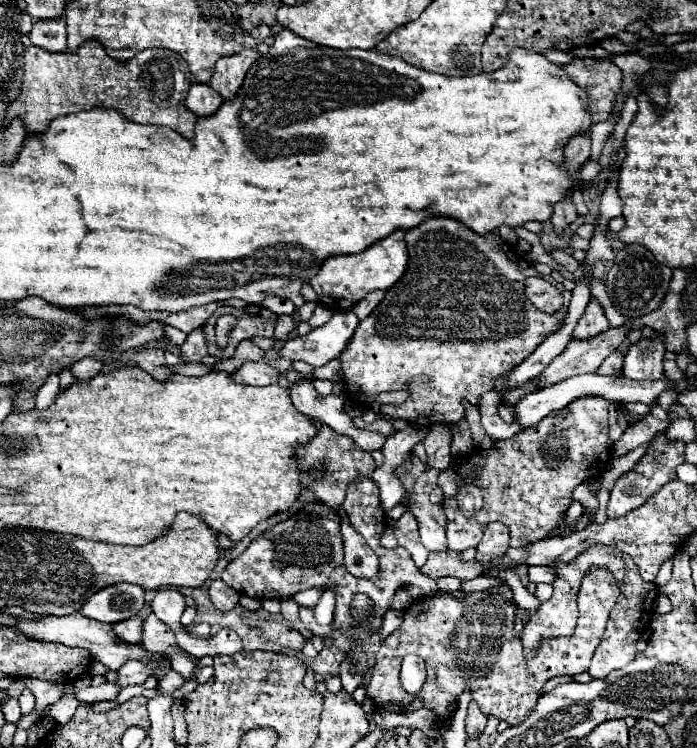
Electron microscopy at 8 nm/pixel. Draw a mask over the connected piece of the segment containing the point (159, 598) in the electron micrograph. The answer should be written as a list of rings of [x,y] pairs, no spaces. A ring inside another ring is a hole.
[[[159,590],[151,602],[153,612],[157,614],[157,618],[161,622],[165,622],[171,628],[179,628],[179,618],[185,612],[187,604],[185,604],[185,596],[181,596],[181,592],[177,590]]]

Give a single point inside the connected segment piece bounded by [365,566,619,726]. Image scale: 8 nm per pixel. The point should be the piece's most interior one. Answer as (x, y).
(468, 643)

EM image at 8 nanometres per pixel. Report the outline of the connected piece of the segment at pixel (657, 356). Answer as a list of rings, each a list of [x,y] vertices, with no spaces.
[[[661,336],[657,340],[647,340],[643,338],[639,344],[633,344],[625,356],[623,362],[623,376],[629,380],[663,380],[663,354],[665,354],[665,346]]]

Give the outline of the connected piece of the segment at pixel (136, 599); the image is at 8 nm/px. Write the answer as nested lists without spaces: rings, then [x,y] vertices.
[[[113,584],[89,598],[89,602],[85,602],[85,606],[81,608],[81,614],[103,624],[115,624],[137,616],[143,604],[145,590],[141,586]]]

